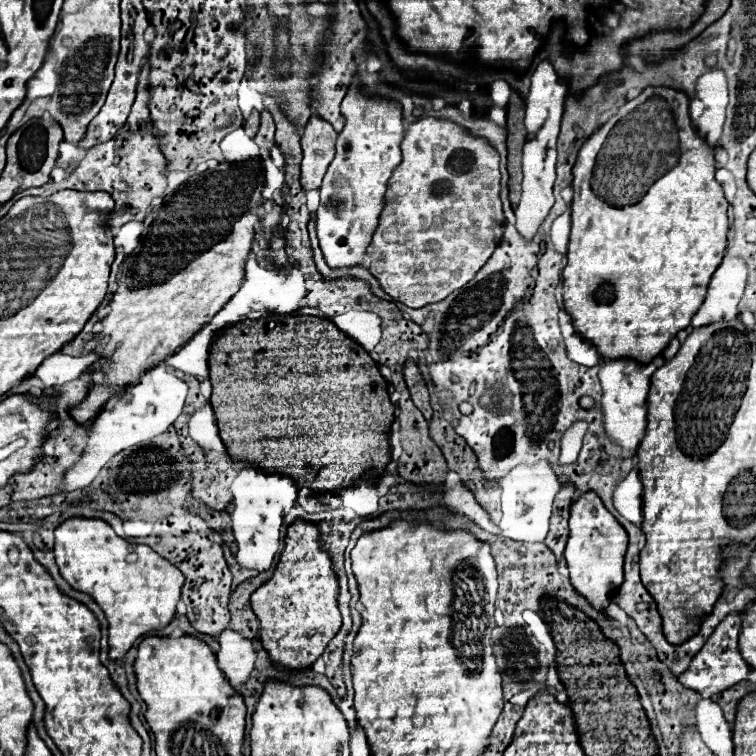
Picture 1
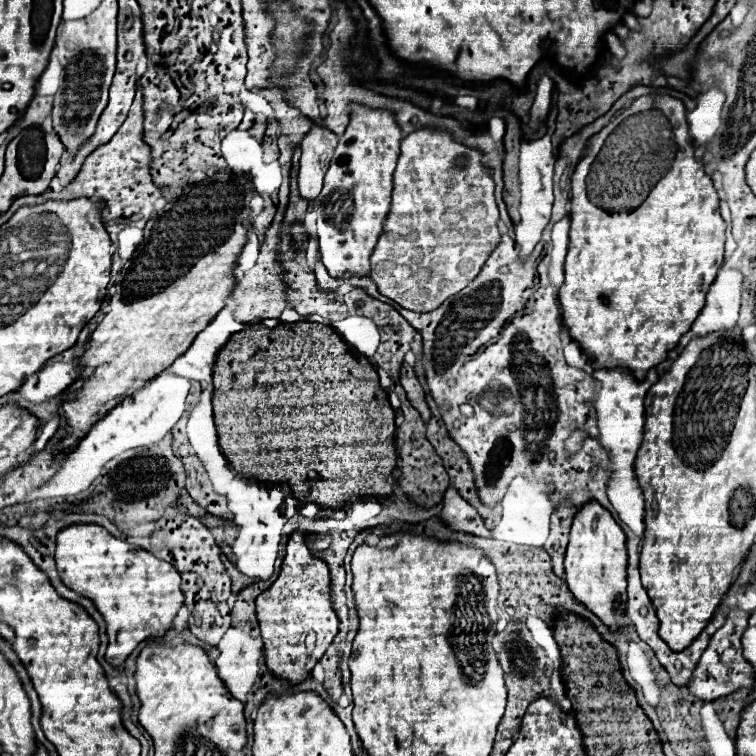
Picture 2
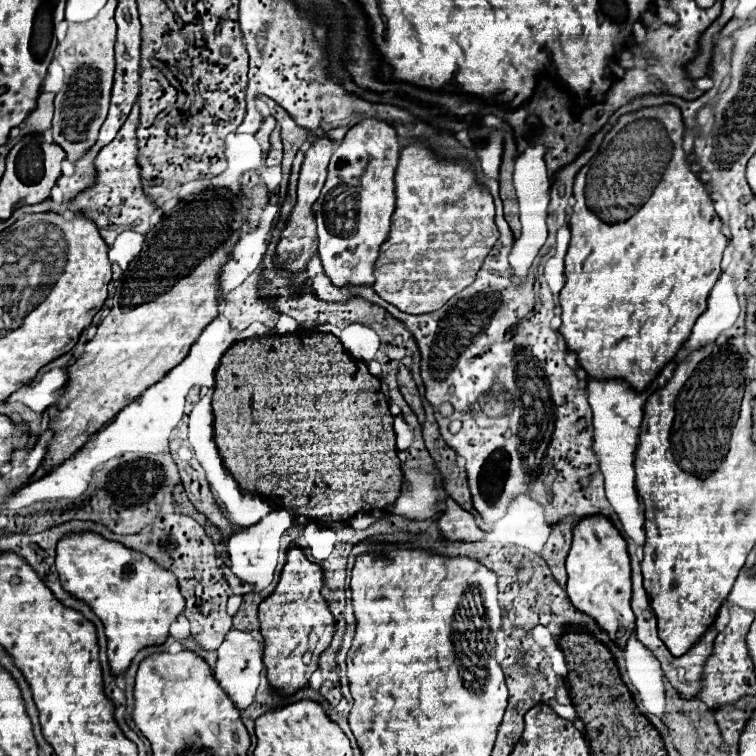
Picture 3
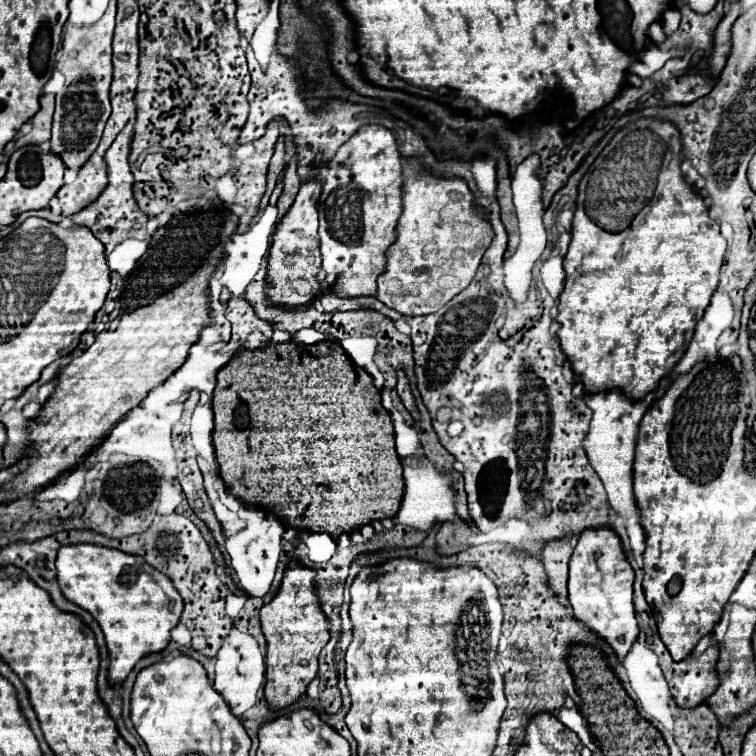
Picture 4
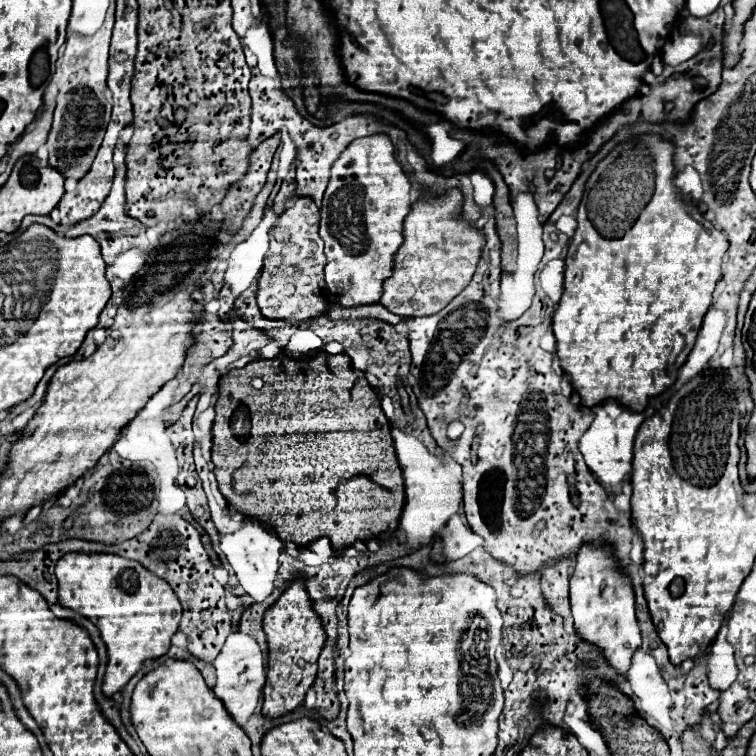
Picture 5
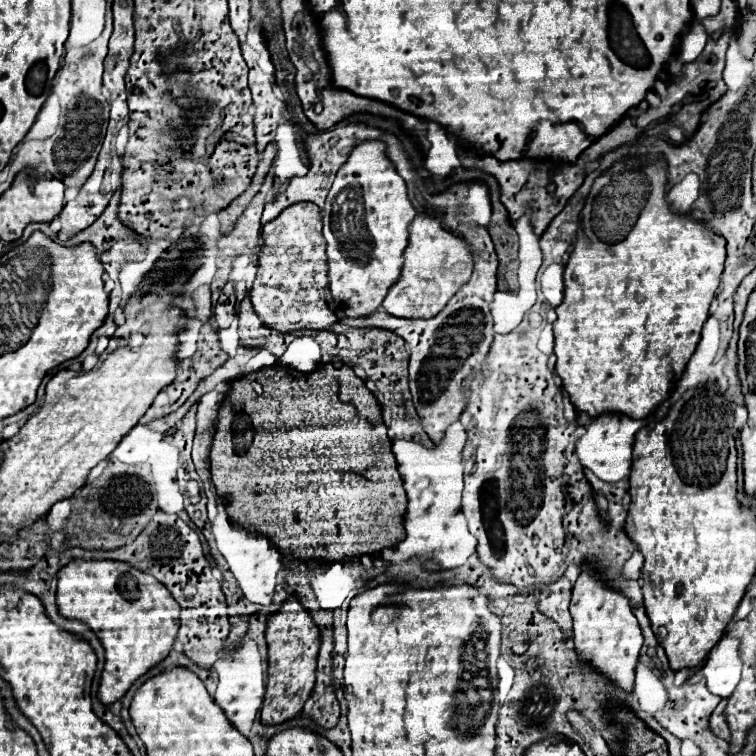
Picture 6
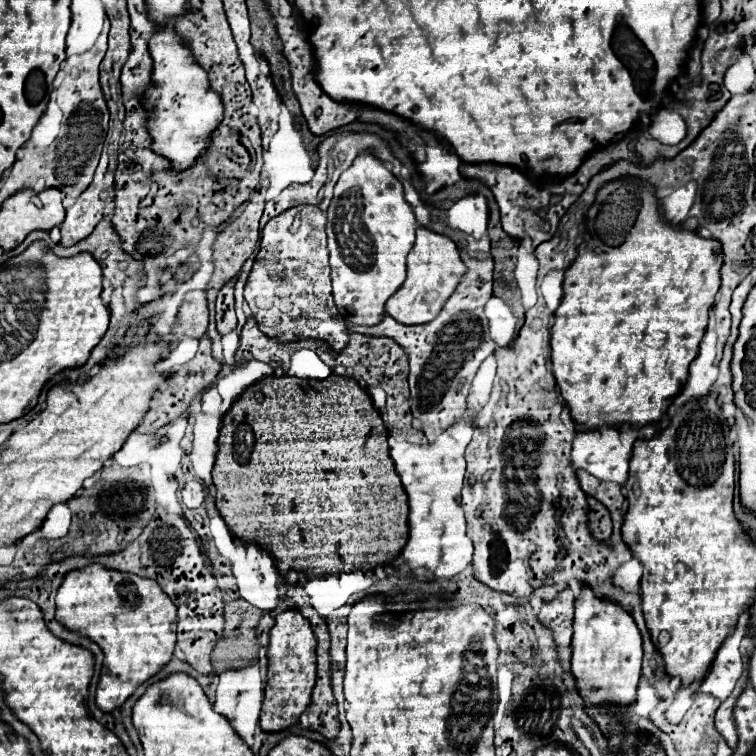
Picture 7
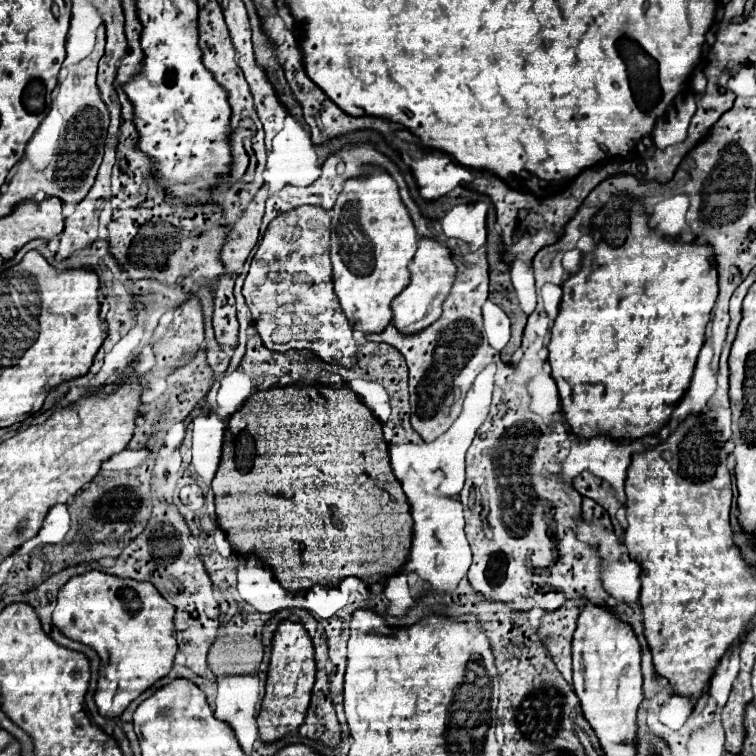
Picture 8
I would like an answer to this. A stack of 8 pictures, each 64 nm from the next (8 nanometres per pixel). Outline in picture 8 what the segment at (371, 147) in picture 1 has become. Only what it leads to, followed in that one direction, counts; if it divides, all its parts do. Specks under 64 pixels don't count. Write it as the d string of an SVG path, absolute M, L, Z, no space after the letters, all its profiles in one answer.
M368 166L368 176L348 180L344 192L338 196L332 216L332 280L334 292L342 310L352 324L352 330L362 334L384 332L392 322L392 300L408 286L408 264L416 252L416 228L400 200L396 182L380 168Z

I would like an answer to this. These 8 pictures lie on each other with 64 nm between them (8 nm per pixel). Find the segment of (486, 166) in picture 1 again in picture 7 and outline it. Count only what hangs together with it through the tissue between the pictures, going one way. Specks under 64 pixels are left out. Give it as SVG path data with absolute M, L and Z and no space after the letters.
M418 228L416 230L416 244L414 244L412 252L408 254L406 282L388 300L386 312L394 320L398 320L400 324L406 324L406 326L426 324L426 322L434 320L440 314L446 300L450 298L450 294L456 290L456 284L460 282L464 272L466 272L466 266L460 260L458 246L450 238L434 234L426 228Z

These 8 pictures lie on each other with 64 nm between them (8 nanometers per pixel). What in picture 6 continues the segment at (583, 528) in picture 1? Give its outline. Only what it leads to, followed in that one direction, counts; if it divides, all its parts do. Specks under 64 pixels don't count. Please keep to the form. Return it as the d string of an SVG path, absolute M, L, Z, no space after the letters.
M582 568L570 602L570 614L574 618L574 650L578 660L590 664L592 670L602 674L608 682L616 684L624 692L632 692L634 688L634 672L640 658L642 648L642 632L636 616L628 604L628 598L620 592L612 592L604 588L588 568Z

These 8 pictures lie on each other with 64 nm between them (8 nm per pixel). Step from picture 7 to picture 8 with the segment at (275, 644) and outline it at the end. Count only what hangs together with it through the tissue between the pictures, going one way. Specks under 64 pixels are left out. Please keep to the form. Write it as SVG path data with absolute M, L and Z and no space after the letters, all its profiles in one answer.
M282 622L274 634L272 660L270 660L268 680L266 680L266 696L262 700L262 708L258 714L258 734L262 742L266 744L278 742L286 734L302 726L310 704L314 674L316 674L314 646L308 632L300 622Z

